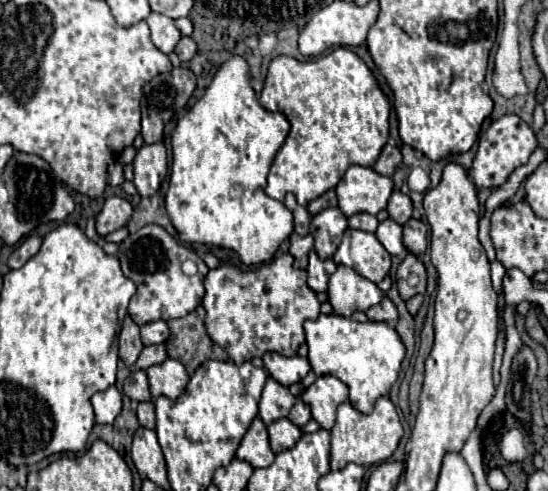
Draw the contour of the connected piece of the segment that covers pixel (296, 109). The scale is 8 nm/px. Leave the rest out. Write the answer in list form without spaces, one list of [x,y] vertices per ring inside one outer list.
[[[337,47],[313,61],[297,61],[287,55],[275,57],[267,67],[265,87],[259,101],[267,111],[283,113],[291,123],[291,133],[275,155],[265,187],[265,193],[277,201],[283,201],[285,193],[293,193],[299,205],[307,205],[333,189],[351,165],[371,167],[389,137],[389,99],[379,89],[369,67],[345,47]]]

